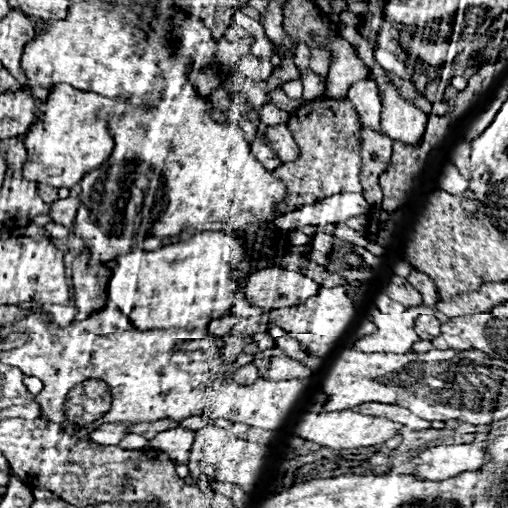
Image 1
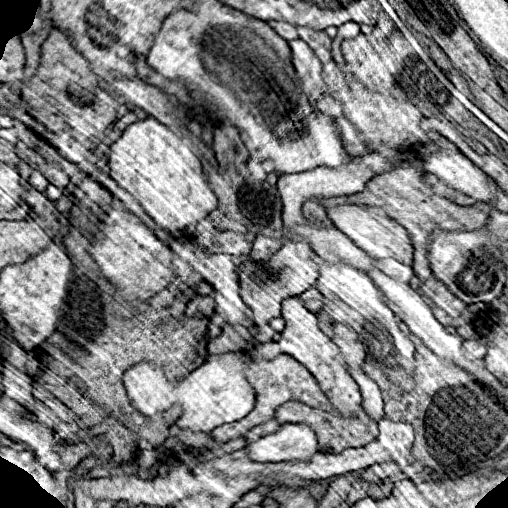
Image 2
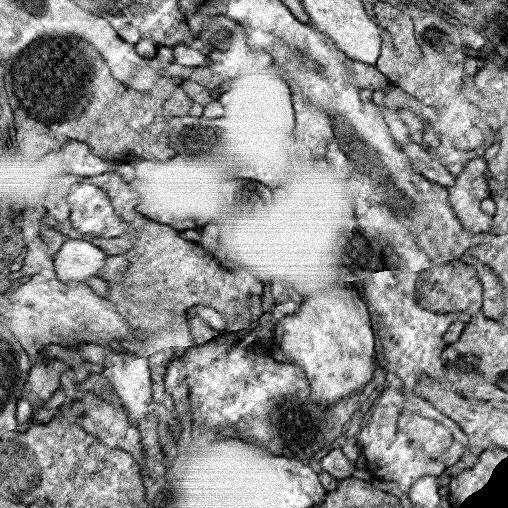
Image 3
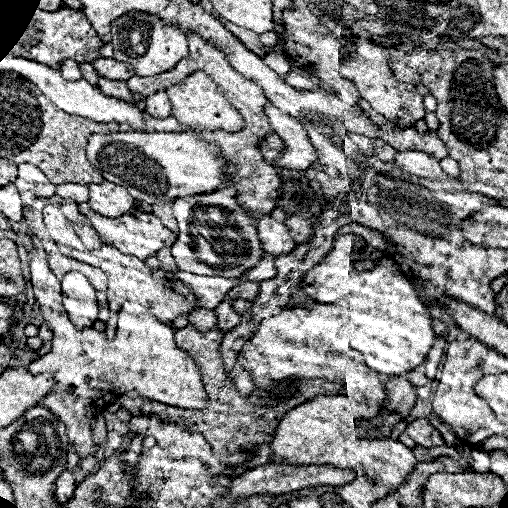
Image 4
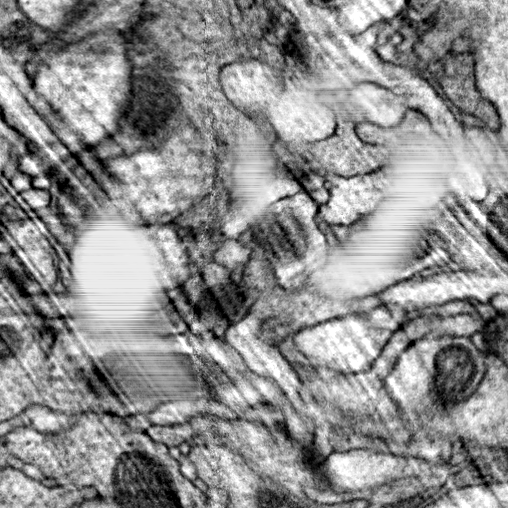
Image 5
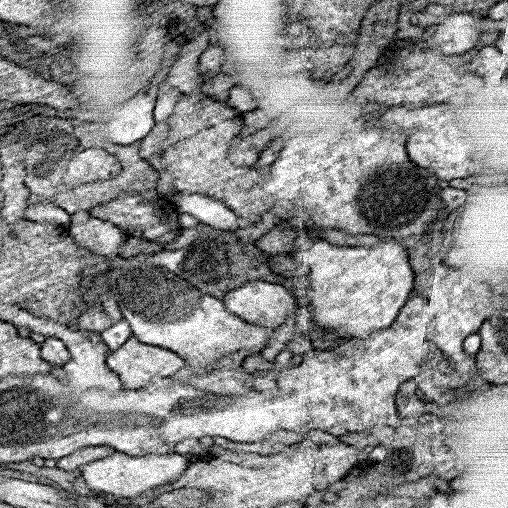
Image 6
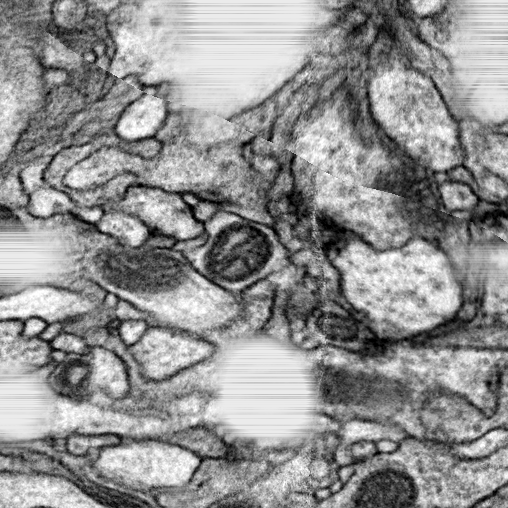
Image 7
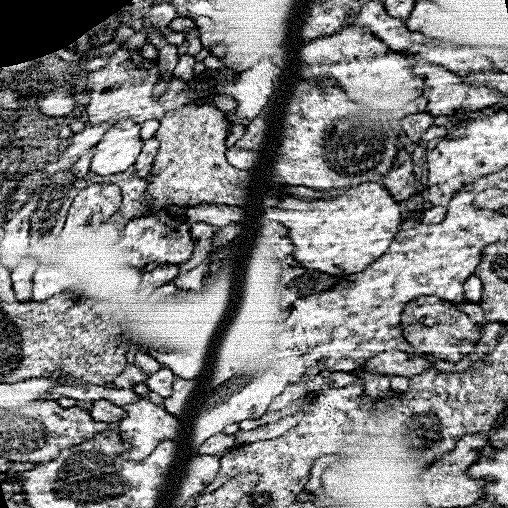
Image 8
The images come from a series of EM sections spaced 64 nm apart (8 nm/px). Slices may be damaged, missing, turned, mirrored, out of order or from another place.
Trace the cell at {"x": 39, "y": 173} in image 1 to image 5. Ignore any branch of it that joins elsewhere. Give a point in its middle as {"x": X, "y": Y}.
{"x": 76, "y": 93}

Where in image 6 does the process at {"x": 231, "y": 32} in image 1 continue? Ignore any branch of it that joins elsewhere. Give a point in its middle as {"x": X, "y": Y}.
{"x": 287, "y": 43}

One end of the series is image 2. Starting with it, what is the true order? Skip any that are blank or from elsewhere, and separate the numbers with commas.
2, 5, 4, 7, 3, 8, 6, 1

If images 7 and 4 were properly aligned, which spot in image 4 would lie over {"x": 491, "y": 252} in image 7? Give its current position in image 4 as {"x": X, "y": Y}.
{"x": 439, "y": 401}

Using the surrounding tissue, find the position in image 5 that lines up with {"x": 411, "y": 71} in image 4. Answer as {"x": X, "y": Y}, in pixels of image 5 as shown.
{"x": 214, "y": 498}

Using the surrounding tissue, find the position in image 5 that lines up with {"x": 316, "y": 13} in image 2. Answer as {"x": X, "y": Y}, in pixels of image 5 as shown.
{"x": 152, "y": 454}

